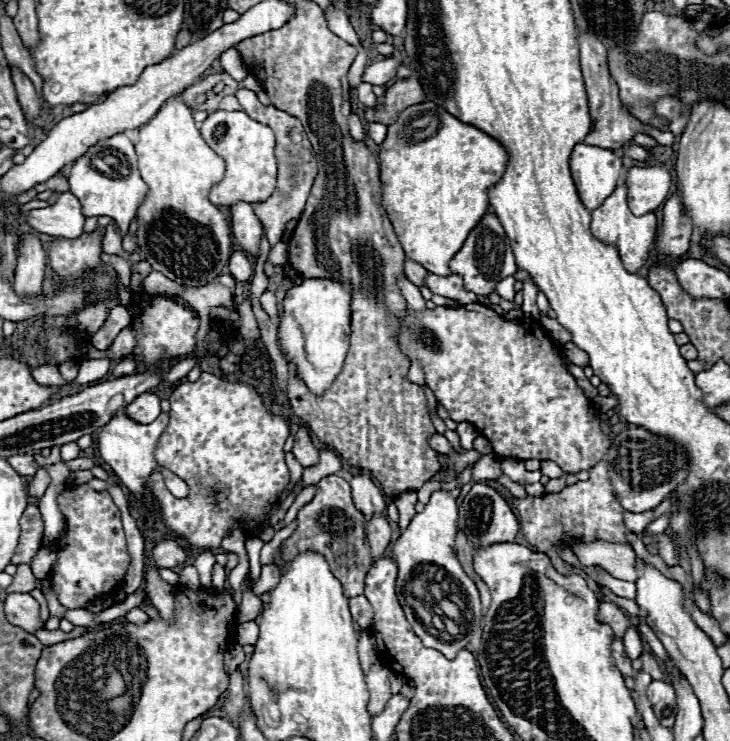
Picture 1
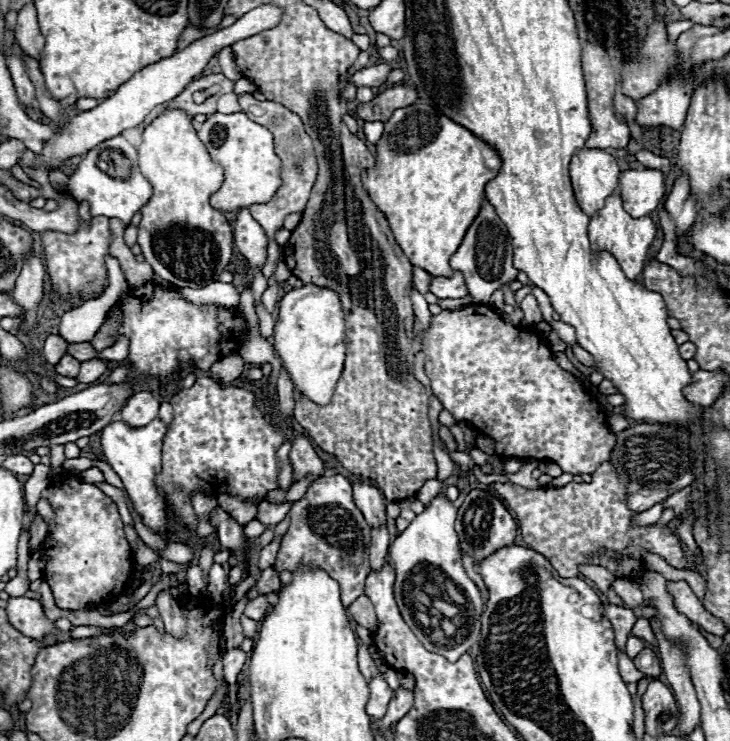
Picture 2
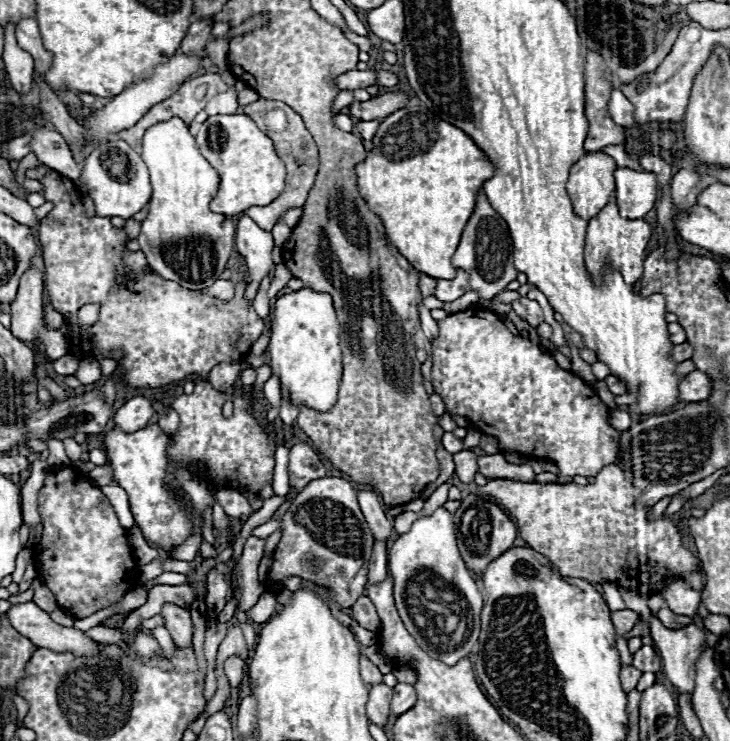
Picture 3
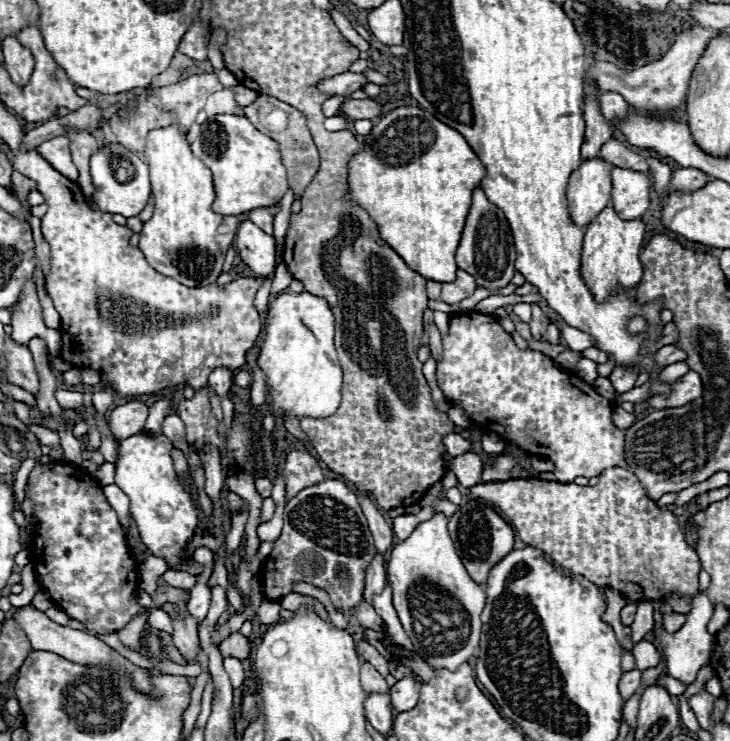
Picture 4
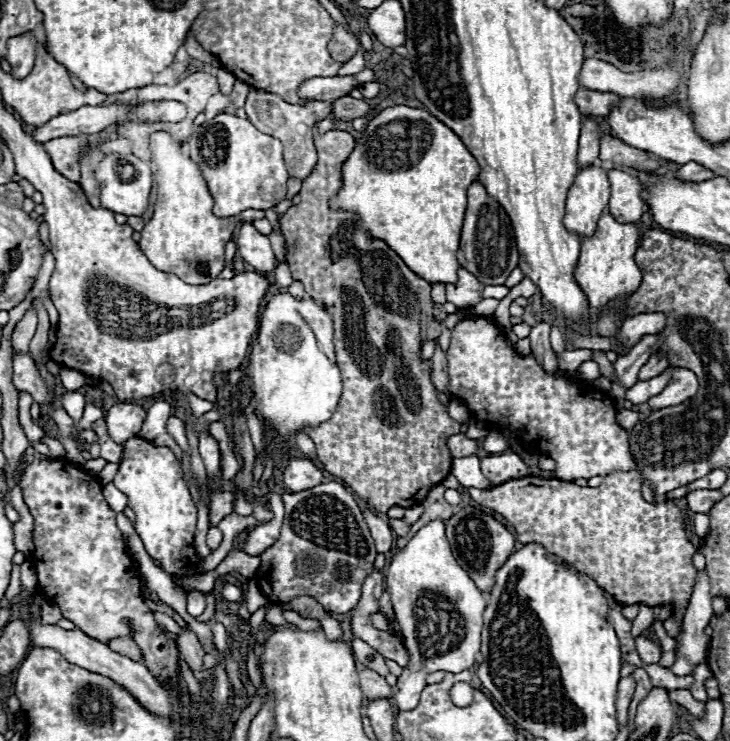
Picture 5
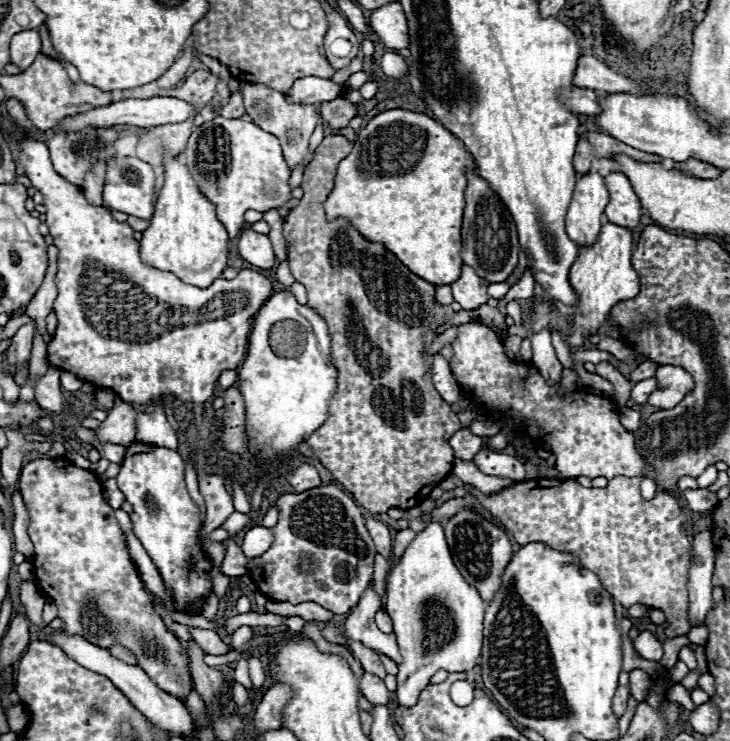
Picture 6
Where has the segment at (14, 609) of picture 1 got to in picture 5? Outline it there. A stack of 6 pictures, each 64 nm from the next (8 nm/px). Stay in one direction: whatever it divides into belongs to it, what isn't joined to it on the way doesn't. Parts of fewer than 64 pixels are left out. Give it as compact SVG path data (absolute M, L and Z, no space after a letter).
M30 614L30 618L26 620L26 624L28 624L28 630L30 630L32 646L58 650L68 662L78 664L78 666L82 666L82 668L86 668L90 672L104 674L104 676L112 678L114 682L118 682L120 686L124 686L152 714L158 714L158 716L164 716L164 718L172 718L176 722L182 720L180 718L180 704L178 704L178 700L164 690L164 686L150 674L150 670L144 664L132 662L130 658L126 658L126 656L110 650L108 644L96 642L94 638L88 638L82 630L64 630L64 628L60 628L56 624L44 624L40 620L40 616L36 616L36 614Z

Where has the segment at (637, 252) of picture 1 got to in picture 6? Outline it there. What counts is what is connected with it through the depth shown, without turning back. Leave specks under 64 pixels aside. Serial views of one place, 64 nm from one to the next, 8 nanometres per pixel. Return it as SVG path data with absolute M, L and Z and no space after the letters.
M604 222L598 234L598 240L590 246L580 248L580 254L576 262L570 268L570 284L578 294L578 304L566 312L566 308L558 308L556 304L538 302L530 312L530 328L532 332L538 332L542 328L558 330L562 332L564 340L570 346L582 346L590 334L594 334L598 328L604 326L608 312L616 302L634 298L640 288L638 274L632 266L632 250L634 250L634 236L632 230L626 226L616 226L612 222Z

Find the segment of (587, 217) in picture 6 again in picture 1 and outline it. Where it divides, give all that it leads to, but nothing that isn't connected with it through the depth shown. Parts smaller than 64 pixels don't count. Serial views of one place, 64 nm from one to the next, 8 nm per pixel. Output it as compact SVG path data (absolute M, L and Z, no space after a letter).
M580 142L572 150L570 170L584 206L594 210L614 192L622 174L622 158L612 150Z

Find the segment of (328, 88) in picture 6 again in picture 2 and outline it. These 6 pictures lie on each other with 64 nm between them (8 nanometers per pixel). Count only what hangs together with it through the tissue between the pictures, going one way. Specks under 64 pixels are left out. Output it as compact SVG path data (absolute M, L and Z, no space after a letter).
M390 62L374 64L374 66L366 66L364 70L356 72L356 74L352 76L352 80L354 80L356 86L370 86L370 88L378 88L380 84L386 82L386 78L388 78L390 72L392 72Z

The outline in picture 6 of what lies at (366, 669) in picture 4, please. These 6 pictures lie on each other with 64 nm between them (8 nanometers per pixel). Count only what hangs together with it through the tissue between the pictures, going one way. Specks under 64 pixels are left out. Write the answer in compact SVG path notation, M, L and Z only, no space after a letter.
M364 672L360 678L360 690L370 704L388 704L390 700L390 690L384 686L384 680L374 674Z

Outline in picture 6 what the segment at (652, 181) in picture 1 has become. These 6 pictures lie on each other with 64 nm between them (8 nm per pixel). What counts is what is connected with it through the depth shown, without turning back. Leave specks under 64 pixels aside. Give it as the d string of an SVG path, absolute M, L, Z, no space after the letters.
M610 172L606 176L606 188L610 192L610 202L604 210L608 220L612 224L626 226L626 228L638 226L638 220L642 216L642 204L638 200L630 180L626 178L626 174Z

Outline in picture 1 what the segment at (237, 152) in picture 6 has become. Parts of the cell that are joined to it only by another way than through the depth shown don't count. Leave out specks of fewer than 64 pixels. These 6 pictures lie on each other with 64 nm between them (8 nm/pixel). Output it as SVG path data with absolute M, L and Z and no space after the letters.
M212 112L200 126L202 138L208 146L220 154L226 162L224 178L212 186L210 202L216 206L230 206L238 200L242 202L264 202L272 196L276 188L276 158L274 158L274 132L270 126L252 120L246 112Z

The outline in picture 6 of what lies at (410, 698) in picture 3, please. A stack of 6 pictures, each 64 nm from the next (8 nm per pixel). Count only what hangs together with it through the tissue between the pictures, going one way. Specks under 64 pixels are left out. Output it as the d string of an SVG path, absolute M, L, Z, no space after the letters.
M432 522L418 532L388 572L386 612L394 622L394 634L404 658L396 674L400 706L414 706L438 670L468 672L478 664L486 602L456 568L440 522Z

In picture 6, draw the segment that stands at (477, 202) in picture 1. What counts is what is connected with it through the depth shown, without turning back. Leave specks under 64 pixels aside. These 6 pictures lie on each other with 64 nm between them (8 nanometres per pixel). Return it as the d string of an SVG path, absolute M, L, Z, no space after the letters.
M394 108L394 110L384 110L378 116L374 116L368 126L364 130L360 130L352 152L340 162L338 166L338 174L336 174L336 186L330 192L328 200L324 202L326 208L326 216L330 220L344 216L352 222L352 226L370 242L382 242L392 254L396 254L396 258L400 258L400 262L404 262L414 274L418 274L420 278L424 278L430 284L452 284L460 278L460 268L462 268L462 258L460 258L460 228L462 228L462 212L464 212L464 190L466 190L466 172L474 168L474 158L470 156L470 152L464 150L462 142L450 132L446 130L440 122L436 122L434 118L430 118L428 114L422 112L412 112L412 110L402 110L402 108Z

